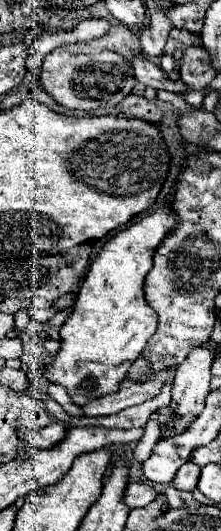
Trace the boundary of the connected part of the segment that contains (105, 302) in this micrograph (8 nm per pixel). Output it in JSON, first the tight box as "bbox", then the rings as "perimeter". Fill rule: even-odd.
{"bbox":[44,204,176,406],"perimeter":[[[162,204],[154,214],[116,232],[92,262],[76,294],[76,304],[60,328],[60,352],[44,370],[46,380],[64,386],[76,406],[116,392],[130,364],[156,332],[156,314],[144,298],[144,278],[152,268],[156,246],[176,224],[174,210]]]}

